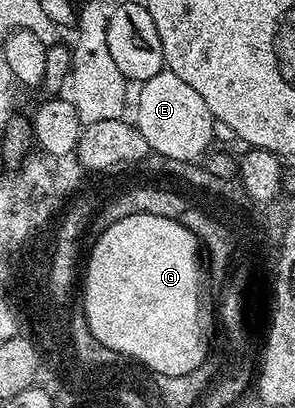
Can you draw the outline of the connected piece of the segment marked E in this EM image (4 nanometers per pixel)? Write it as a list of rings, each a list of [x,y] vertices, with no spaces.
[[[164,69],[140,84],[137,111],[133,123],[147,143],[148,150],[177,162],[196,162],[214,142],[214,117],[208,104],[189,83],[178,78],[175,72]]]

